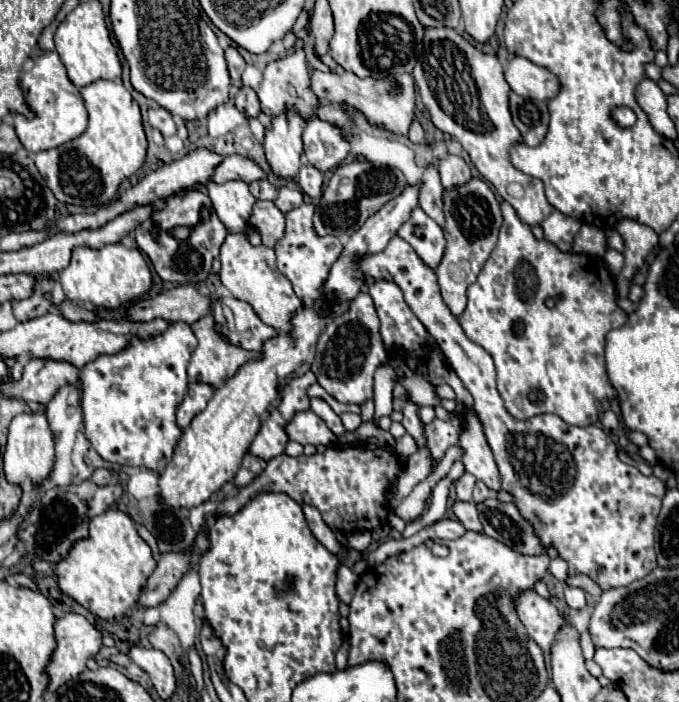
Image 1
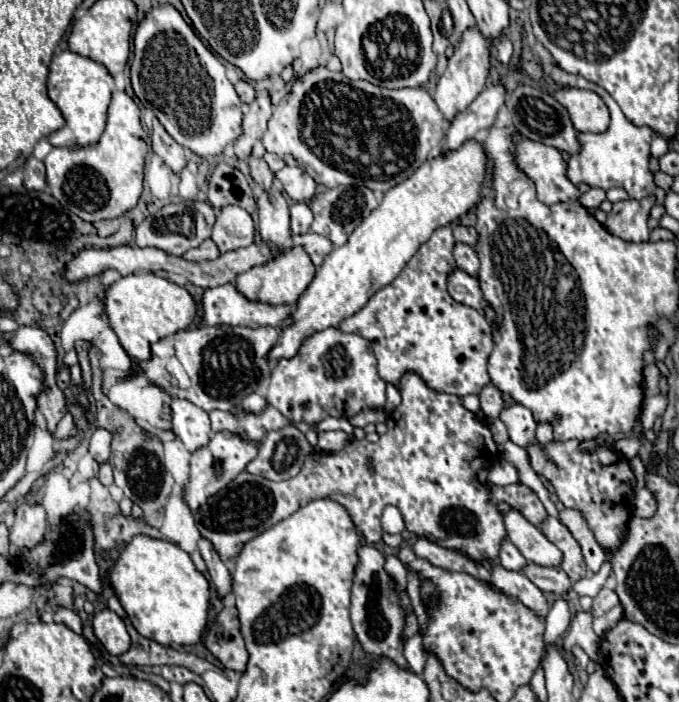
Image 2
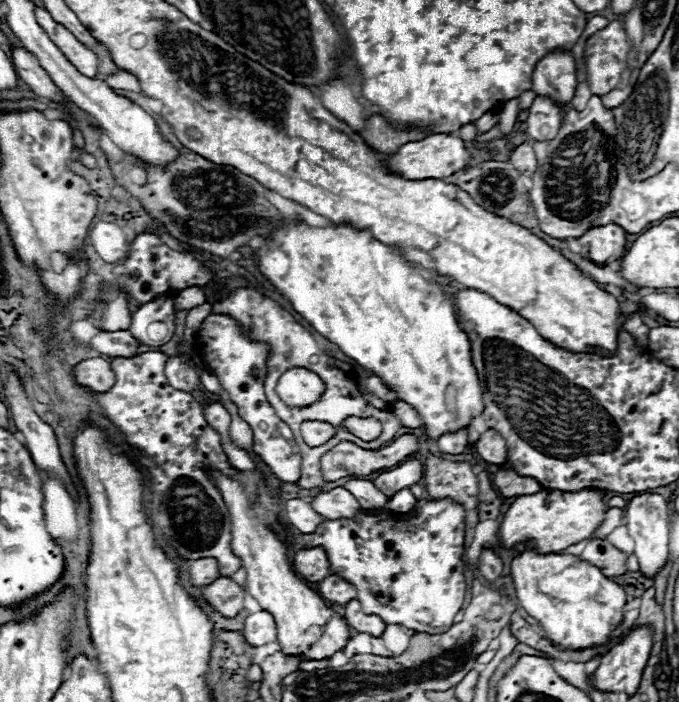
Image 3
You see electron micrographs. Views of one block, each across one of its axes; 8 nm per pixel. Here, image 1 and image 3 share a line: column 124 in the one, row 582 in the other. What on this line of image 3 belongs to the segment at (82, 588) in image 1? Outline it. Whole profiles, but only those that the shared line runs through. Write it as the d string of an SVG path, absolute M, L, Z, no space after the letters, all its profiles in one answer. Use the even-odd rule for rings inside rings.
M522 550L512 560L510 574L518 604L544 628L546 638L562 650L584 650L606 644L624 618L624 588L578 556Z

